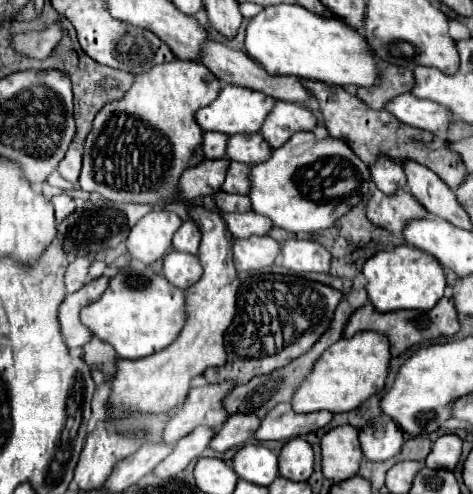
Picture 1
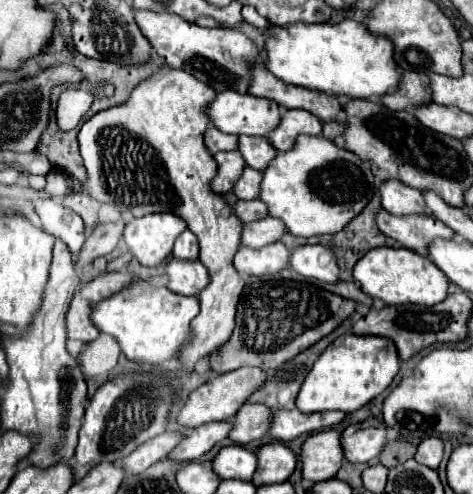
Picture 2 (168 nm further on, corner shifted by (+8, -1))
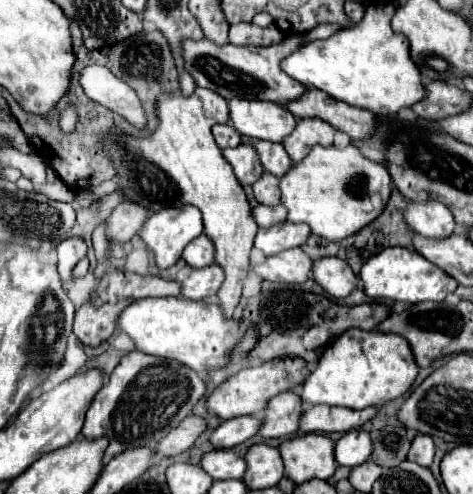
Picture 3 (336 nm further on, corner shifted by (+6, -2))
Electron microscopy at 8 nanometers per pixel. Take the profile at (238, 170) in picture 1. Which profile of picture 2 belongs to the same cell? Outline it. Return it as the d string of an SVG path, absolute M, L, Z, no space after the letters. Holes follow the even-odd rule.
M246 167L240 181L234 187L234 195L238 199L260 199L260 181L262 181L262 171Z

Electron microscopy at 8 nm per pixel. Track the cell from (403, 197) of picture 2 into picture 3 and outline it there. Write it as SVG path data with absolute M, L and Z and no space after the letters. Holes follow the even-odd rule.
M432 198L424 202L408 200L404 208L404 222L426 238L444 238L456 228L452 212L442 202L434 202Z

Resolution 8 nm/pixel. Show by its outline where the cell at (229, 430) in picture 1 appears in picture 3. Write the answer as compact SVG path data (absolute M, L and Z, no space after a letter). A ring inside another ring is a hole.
M282 392L266 402L264 420L258 430L262 438L282 438L298 430L298 420L302 412L302 400L298 394Z

